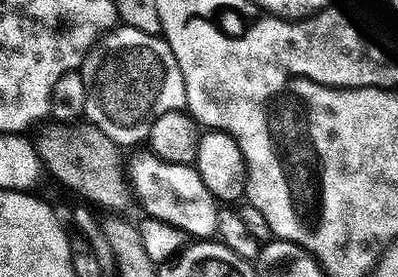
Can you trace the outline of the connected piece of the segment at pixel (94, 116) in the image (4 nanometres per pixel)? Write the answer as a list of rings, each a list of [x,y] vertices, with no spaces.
[[[117,24],[92,46],[87,57],[84,58],[82,73],[86,87],[84,117],[87,124],[92,125],[99,133],[106,135],[121,147],[136,145],[139,141],[141,144],[158,118],[167,113],[183,110],[186,106],[186,87],[182,79],[182,71],[178,67],[178,59],[174,59],[174,51],[170,51],[163,36],[155,32],[136,30],[128,25]]]

